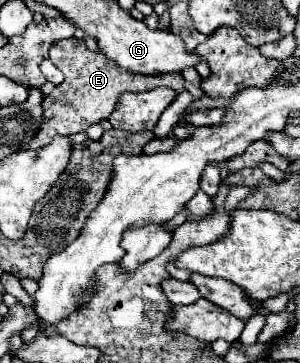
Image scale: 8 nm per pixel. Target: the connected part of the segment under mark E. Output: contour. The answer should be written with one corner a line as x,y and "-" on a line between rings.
75,37
55,43
49,51
49,59
65,75
65,81
61,85
57,85
51,91
51,95
47,95
43,99
45,119
41,123
39,133
35,135
35,139
31,143
25,145
25,149
39,149
43,145
49,145
53,141
53,137
57,137
57,135
73,135
73,133
85,131
91,125
107,119
113,113
113,109
119,101
119,95
125,91
137,93
137,91
151,91
157,87
169,87
169,89
175,89
177,93
185,91
181,73
133,75
129,71
123,71
115,61
107,59
103,55
103,51
89,51
87,45

